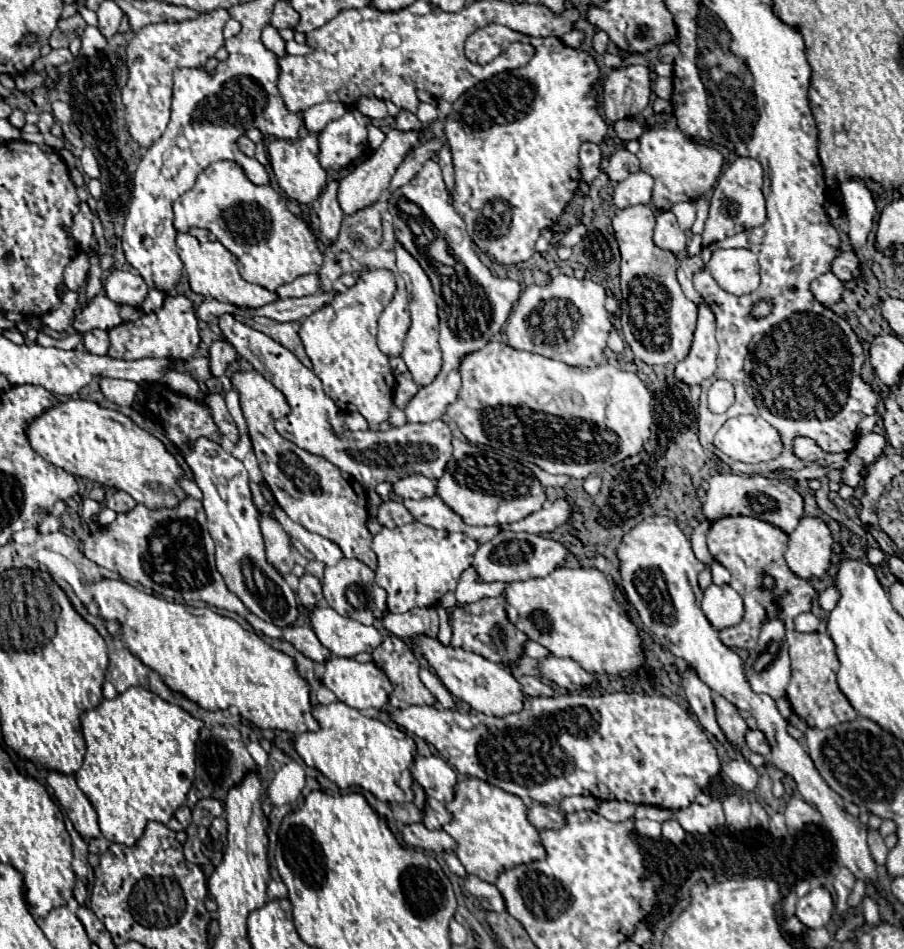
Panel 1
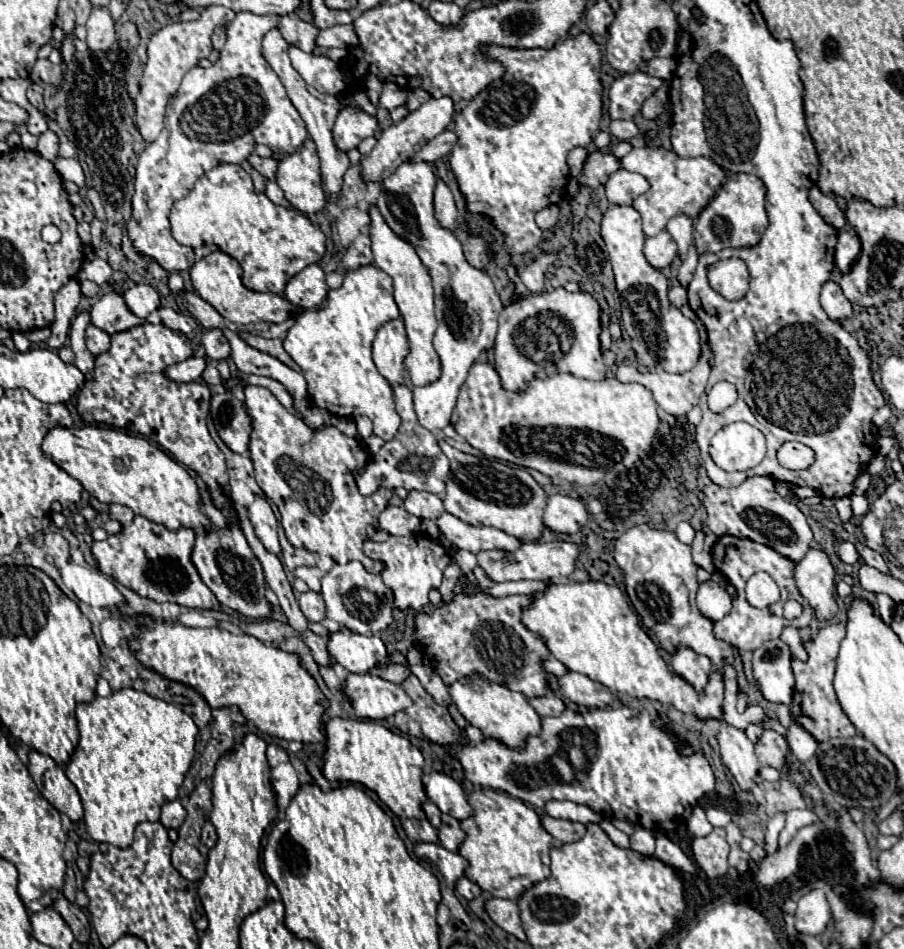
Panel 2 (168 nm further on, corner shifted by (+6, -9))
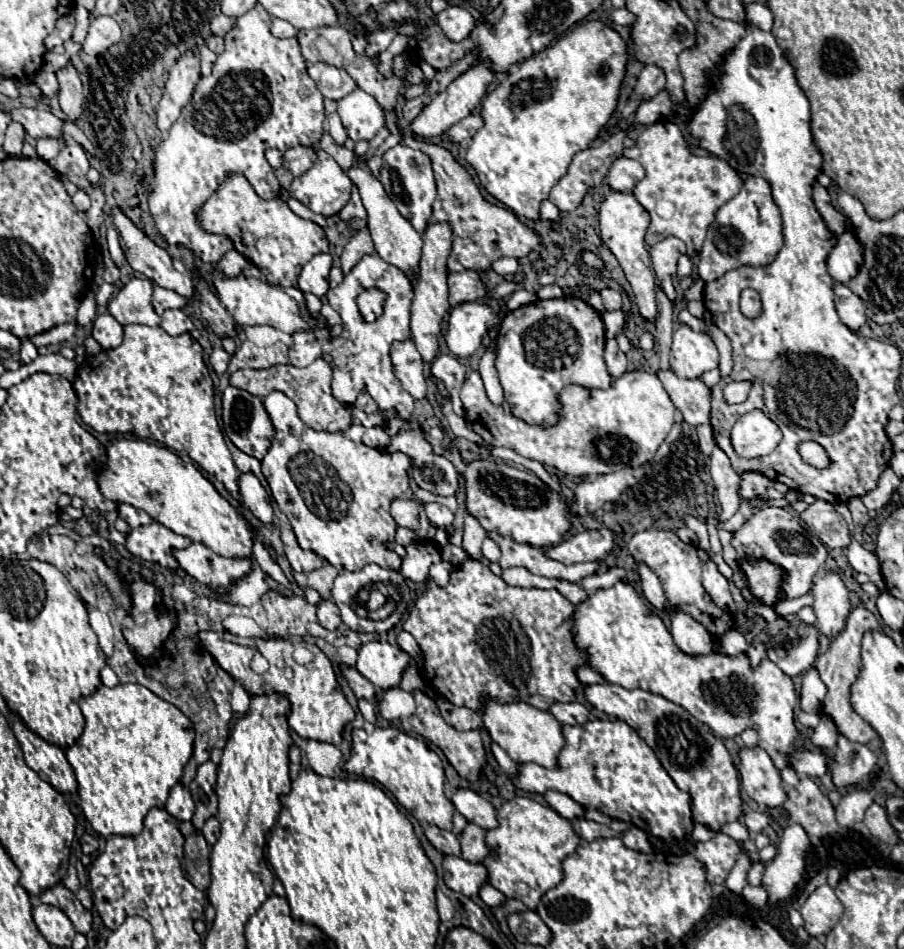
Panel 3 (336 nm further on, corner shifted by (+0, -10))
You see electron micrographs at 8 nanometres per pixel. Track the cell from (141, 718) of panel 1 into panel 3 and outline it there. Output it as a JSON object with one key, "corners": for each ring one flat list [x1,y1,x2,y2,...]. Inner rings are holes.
{"corners":[[135,683,117,685,113,689,101,685,93,695,83,697,79,701,79,707,85,715,85,729,83,735,75,741,75,745,65,751,65,755,77,775,79,801,83,813,91,823,93,831,103,837,135,837,143,829,145,815,153,807,163,809,171,787,175,787,175,783,181,781,183,769,193,755,195,725,175,705,167,703,165,699,159,699,147,687]]}

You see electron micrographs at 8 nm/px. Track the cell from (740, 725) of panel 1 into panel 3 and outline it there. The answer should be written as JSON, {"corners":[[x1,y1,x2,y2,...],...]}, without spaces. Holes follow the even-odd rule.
{"corners":[[741,747,739,751,739,775,743,791,759,805,779,807,787,799,781,787,781,777,767,751,761,747]]}

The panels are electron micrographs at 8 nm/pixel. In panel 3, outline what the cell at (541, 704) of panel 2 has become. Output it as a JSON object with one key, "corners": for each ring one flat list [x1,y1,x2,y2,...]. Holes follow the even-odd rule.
{"corners":[[553,703,549,713,563,725,583,725,593,719,589,709,581,703]]}

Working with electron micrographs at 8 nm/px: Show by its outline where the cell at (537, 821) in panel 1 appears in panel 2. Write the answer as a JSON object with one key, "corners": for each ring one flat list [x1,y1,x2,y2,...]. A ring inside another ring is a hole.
{"corners":[[543,816,543,826,545,830,557,840,557,842,577,842,585,834,585,824,581,822,571,822,571,820,557,820,551,816]]}

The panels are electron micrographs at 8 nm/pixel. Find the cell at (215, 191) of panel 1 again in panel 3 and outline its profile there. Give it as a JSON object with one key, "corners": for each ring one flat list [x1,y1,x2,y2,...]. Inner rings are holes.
{"corners":[[239,173,227,175,215,195,199,207,197,219,207,233,229,237,235,249,265,275,267,283,281,287,295,287,303,265,317,253,329,253,329,239,317,223,297,217,279,197,271,201,259,199,251,183]]}

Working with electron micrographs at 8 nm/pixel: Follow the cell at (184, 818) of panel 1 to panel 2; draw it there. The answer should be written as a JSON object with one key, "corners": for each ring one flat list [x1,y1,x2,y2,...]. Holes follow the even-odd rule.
{"corners":[[171,800,171,802,165,802,163,808,161,808,161,824,169,830,169,828,179,828,181,822,185,820,187,812,185,808,181,806,179,800]]}

